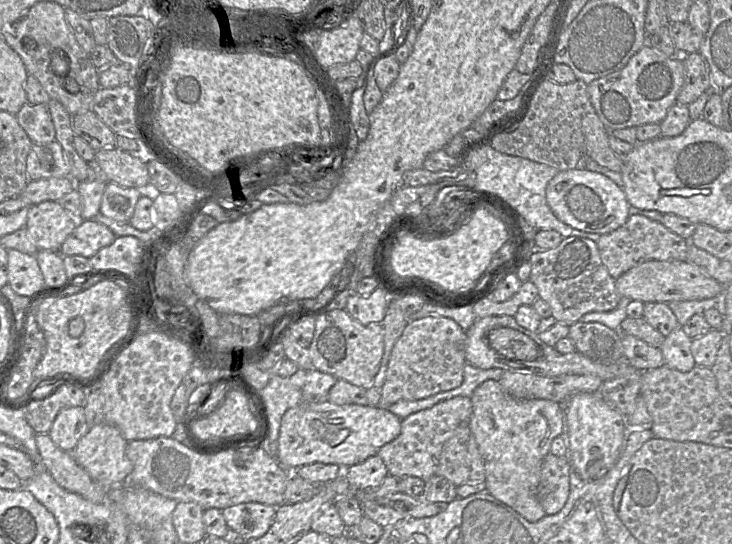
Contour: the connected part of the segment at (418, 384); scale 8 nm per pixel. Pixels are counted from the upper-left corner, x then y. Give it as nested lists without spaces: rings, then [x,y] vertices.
[[[428,316],[408,322],[392,349],[379,406],[388,408],[398,401],[421,400],[459,387],[464,379],[466,364],[465,337],[466,331],[450,318]]]

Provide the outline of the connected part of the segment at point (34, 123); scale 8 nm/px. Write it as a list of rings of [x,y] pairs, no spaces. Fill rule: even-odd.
[[[26,102],[15,117],[33,144],[55,140],[55,128],[47,104]]]

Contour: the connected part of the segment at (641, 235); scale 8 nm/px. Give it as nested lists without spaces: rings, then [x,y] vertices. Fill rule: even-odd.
[[[637,214],[629,215],[627,221],[615,231],[601,235],[596,244],[603,265],[616,280],[631,268],[650,260],[687,261],[691,242],[670,231],[661,222]]]

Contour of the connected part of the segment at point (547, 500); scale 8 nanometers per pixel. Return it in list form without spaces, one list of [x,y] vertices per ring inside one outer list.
[[[551,453],[543,459],[537,498],[547,515],[561,511],[570,493],[570,466],[566,457]]]

